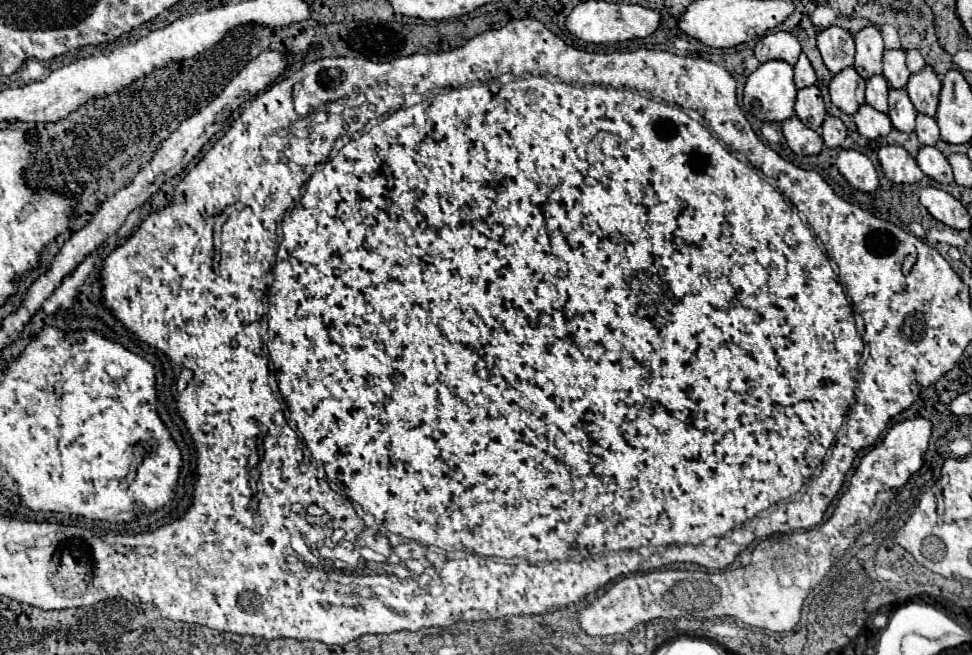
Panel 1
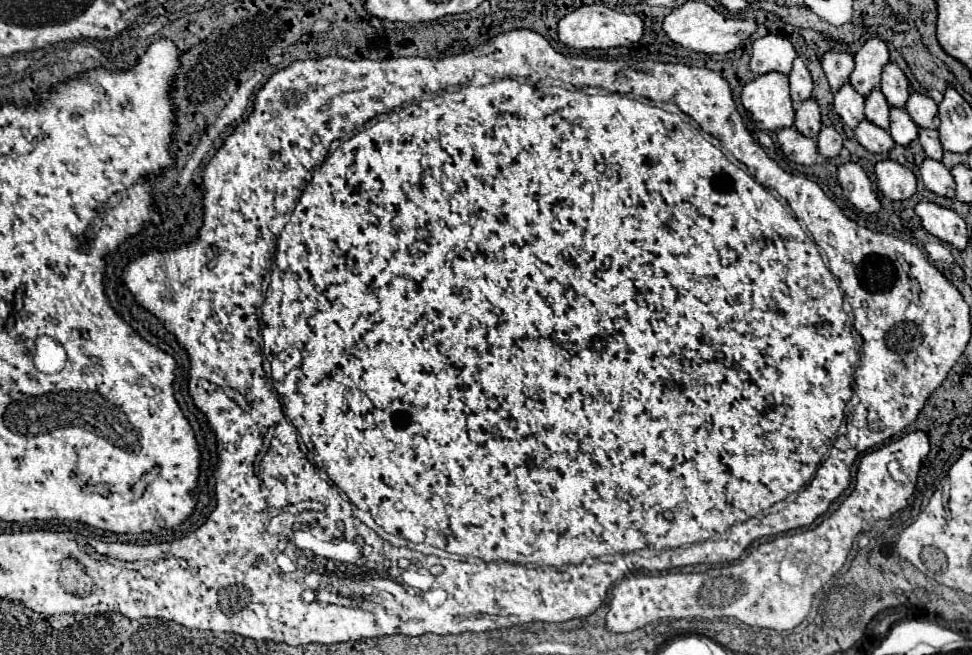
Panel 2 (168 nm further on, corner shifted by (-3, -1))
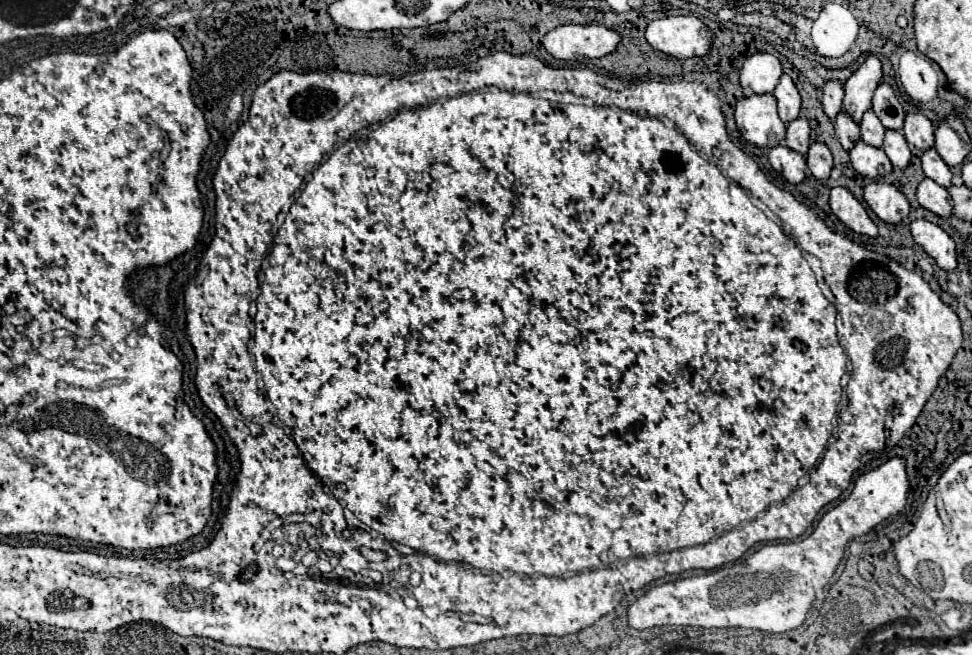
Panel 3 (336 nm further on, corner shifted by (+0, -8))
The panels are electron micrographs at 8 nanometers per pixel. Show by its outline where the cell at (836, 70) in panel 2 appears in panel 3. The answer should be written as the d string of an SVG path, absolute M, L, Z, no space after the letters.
M827 80L825 86L821 88L821 102L823 102L825 114L833 120L833 116L837 116L837 112L843 110L843 106L841 106L841 102L843 102L843 82Z

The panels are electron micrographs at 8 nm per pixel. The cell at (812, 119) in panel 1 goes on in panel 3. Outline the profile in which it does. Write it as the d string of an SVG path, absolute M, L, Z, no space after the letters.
M795 118L793 122L787 124L787 146L793 148L795 152L807 154L809 142L811 142L811 126L807 118Z

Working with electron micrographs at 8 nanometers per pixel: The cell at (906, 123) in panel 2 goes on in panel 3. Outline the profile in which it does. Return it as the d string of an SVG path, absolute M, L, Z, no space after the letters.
M887 130L885 132L883 150L887 152L887 156L895 168L907 168L907 164L911 160L911 150L909 150L905 136L899 130Z

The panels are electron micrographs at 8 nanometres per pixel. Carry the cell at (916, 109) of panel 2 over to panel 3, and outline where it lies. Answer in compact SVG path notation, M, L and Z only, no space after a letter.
M909 112L905 116L905 128L903 134L907 142L919 150L927 150L933 146L933 122L923 112Z

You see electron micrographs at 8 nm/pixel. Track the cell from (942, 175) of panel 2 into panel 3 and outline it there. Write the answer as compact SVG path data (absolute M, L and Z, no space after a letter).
M931 178L921 180L921 184L917 188L917 200L923 208L927 208L927 210L931 210L933 214L939 214L939 216L949 216L951 210L953 210L947 188L939 186Z

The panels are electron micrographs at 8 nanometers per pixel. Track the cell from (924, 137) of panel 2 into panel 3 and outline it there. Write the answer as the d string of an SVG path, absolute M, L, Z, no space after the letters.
M935 148L925 150L923 156L921 156L921 162L923 162L923 172L925 172L927 178L935 180L937 184L941 184L941 186L945 186L945 188L951 186L951 178L953 178L953 174L951 174L949 166L941 160L941 156L937 154Z

